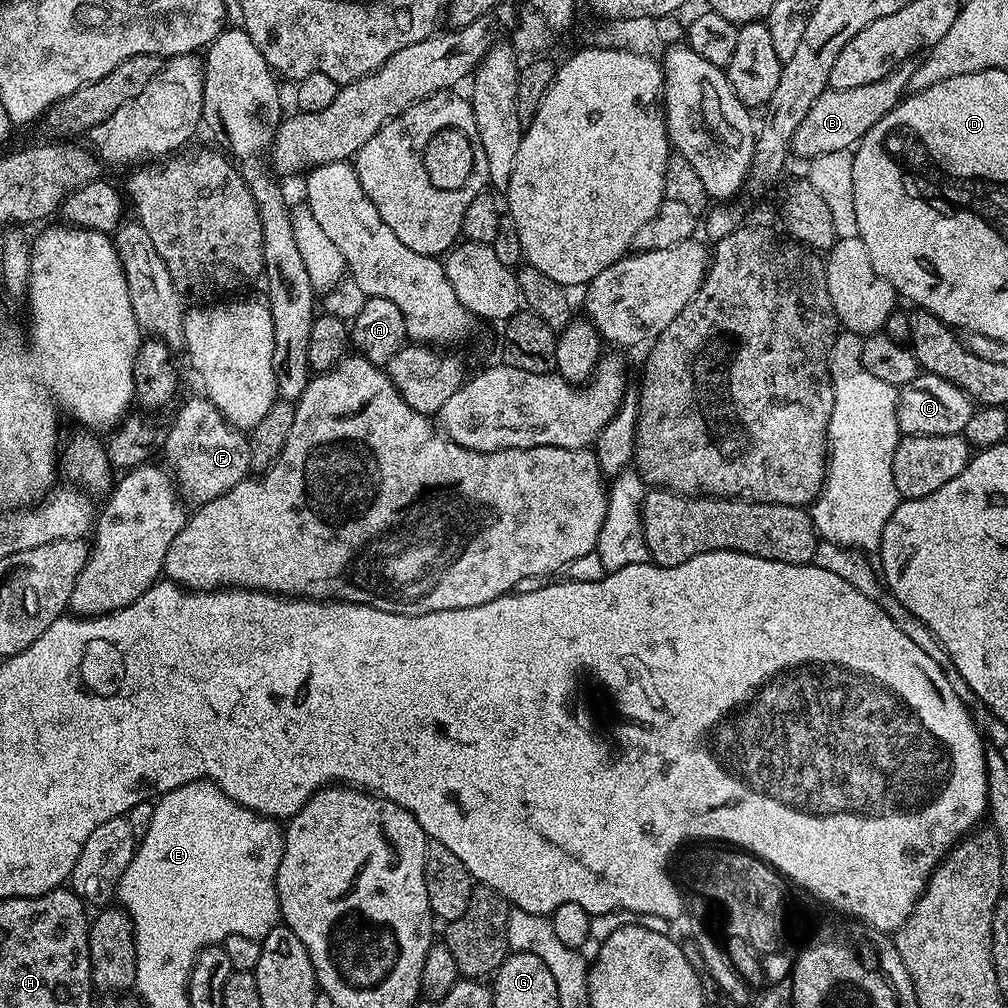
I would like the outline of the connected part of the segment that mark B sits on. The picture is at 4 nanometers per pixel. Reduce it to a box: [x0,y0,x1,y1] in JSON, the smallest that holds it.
[791,60,916,161]

